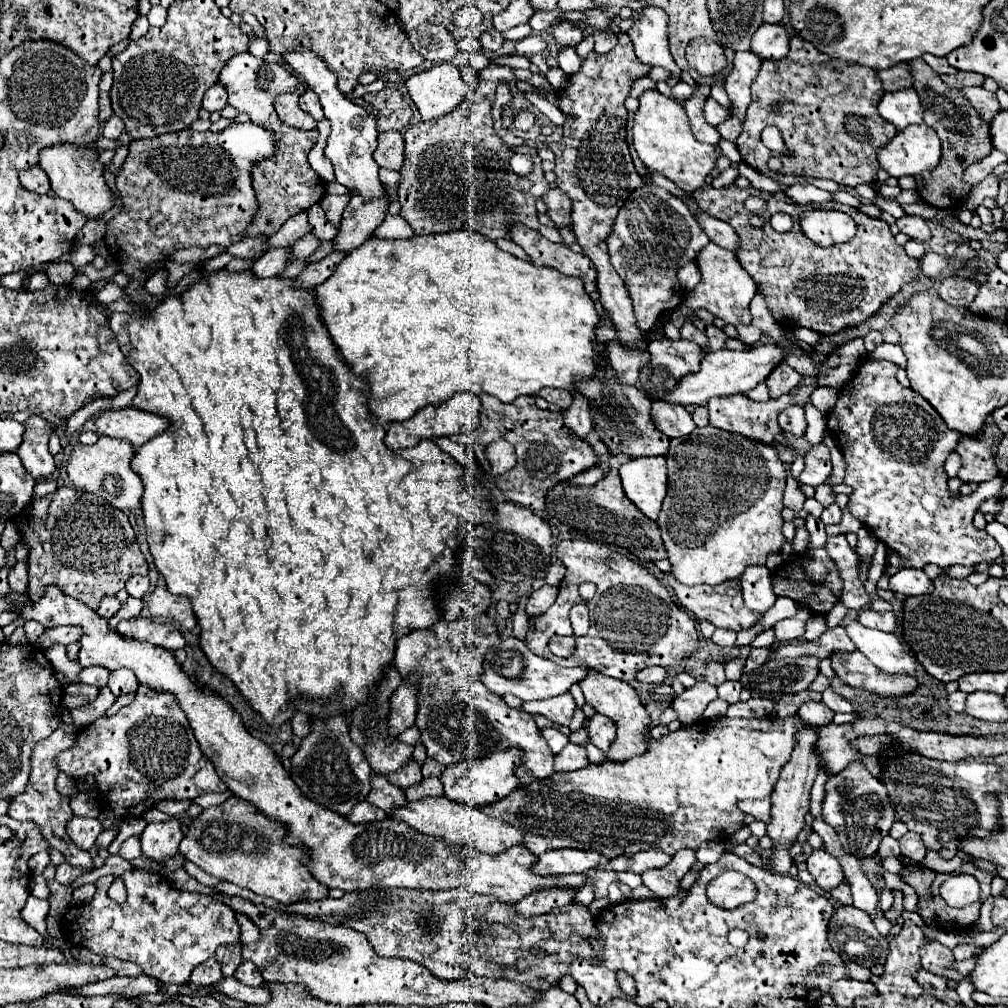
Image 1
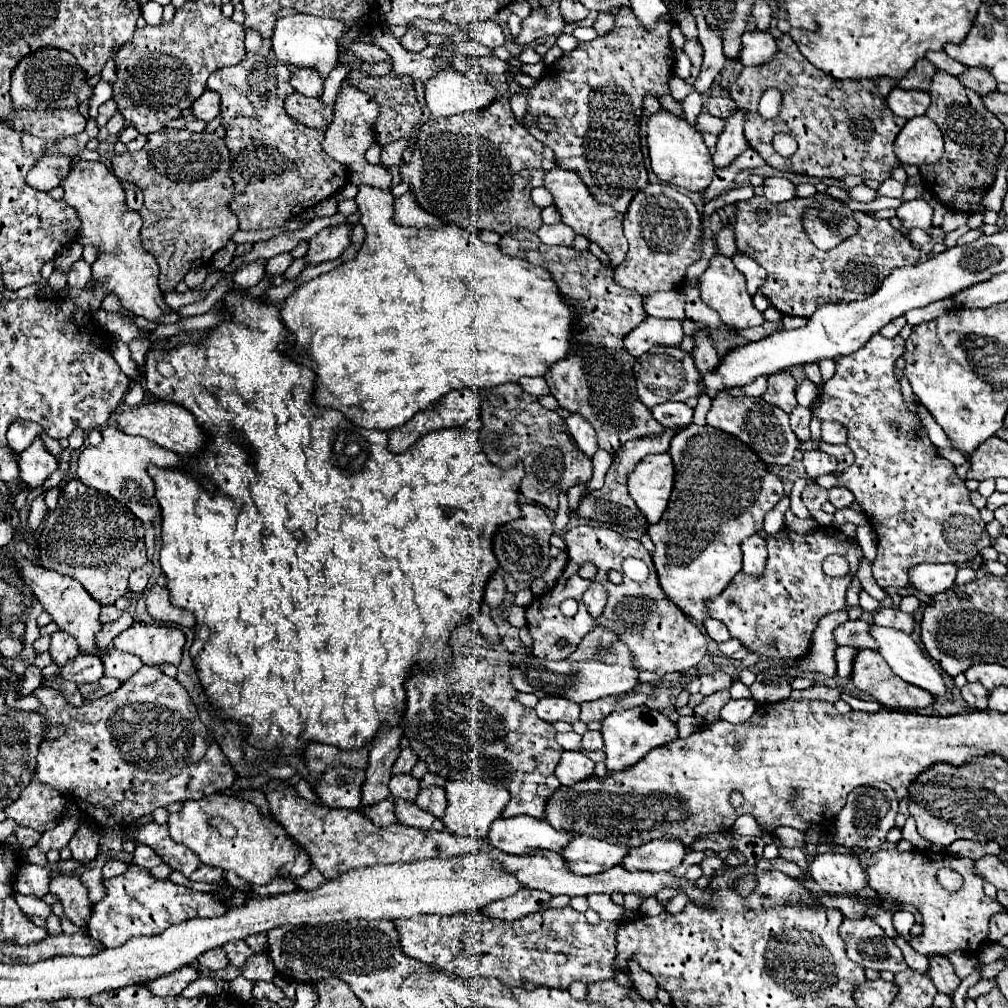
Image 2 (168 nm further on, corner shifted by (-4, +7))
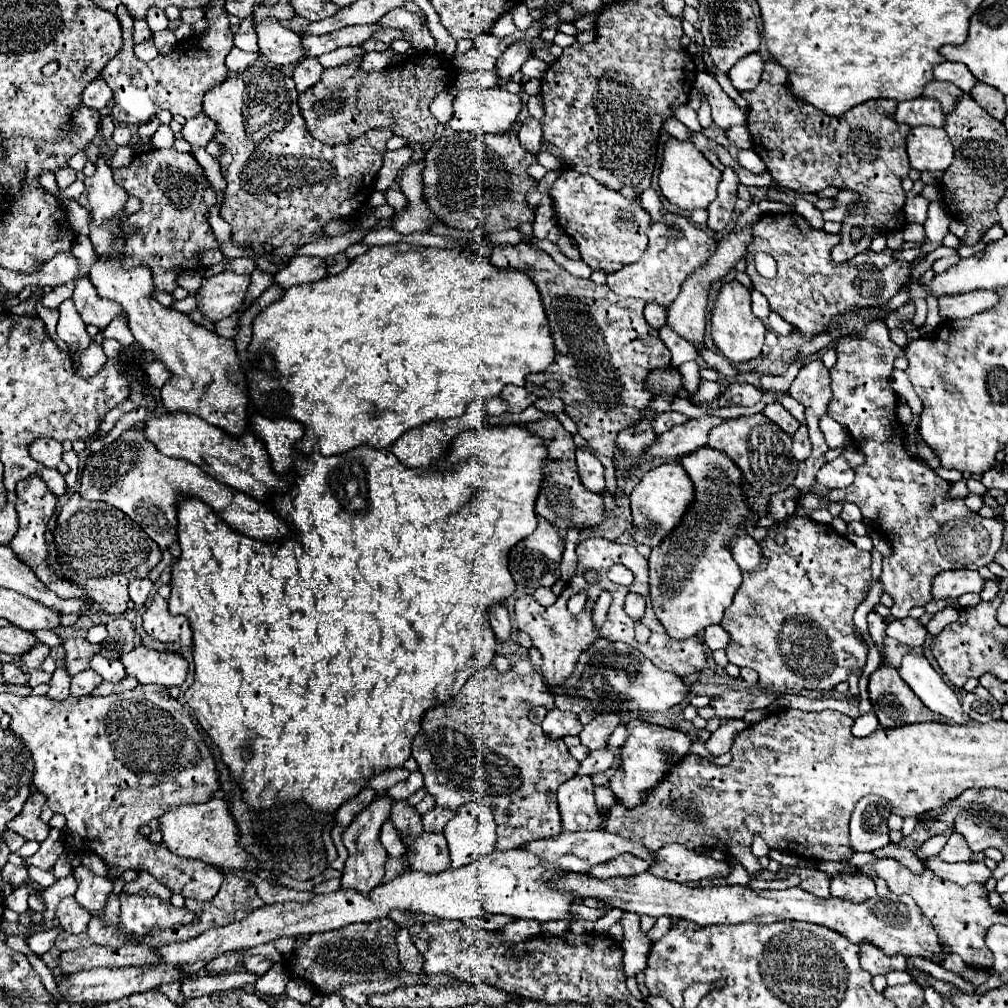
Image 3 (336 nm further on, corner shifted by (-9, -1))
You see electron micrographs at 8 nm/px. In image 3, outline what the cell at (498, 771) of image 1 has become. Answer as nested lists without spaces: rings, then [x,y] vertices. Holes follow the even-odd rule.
[[[465,803],[455,809],[443,833],[449,843],[451,867],[463,867],[495,851],[495,815],[485,803]]]

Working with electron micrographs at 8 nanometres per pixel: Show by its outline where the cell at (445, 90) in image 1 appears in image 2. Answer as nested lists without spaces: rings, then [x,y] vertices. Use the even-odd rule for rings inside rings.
[[[442,71],[426,81],[426,103],[432,117],[482,111],[494,99],[498,99],[498,91],[490,83],[470,81],[458,71]]]

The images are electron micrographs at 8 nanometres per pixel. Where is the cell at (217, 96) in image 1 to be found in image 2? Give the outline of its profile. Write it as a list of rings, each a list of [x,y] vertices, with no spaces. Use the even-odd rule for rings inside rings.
[[[204,91],[198,101],[192,103],[192,113],[196,119],[208,123],[220,113],[220,97],[214,91]]]

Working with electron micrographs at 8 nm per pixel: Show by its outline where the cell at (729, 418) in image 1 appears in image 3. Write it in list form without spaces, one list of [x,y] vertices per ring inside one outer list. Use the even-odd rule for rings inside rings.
[[[761,413],[729,419],[713,427],[709,431],[709,445],[731,455],[731,459],[739,463],[739,469],[743,471],[747,483],[763,497],[771,497],[791,485],[799,471],[797,459],[791,455],[791,435],[785,433],[779,425],[771,423],[771,419]]]

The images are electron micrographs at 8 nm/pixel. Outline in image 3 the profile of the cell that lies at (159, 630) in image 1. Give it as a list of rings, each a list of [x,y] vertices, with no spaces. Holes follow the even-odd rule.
[[[143,645],[121,655],[127,675],[135,677],[139,683],[157,683],[165,687],[181,685],[187,675],[187,661],[179,653],[155,651]]]

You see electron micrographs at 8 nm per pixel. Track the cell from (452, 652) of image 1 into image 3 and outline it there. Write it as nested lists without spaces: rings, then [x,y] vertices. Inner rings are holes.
[[[519,661],[505,673],[497,671],[495,667],[485,667],[467,679],[451,703],[431,707],[423,715],[419,733],[413,737],[411,755],[419,763],[419,771],[425,777],[425,789],[435,797],[435,805],[449,809],[469,801],[483,801],[491,805],[497,823],[495,849],[499,851],[517,849],[531,839],[543,839],[563,831],[555,791],[579,769],[579,761],[571,759],[563,739],[555,741],[547,737],[539,725],[529,721],[529,709],[535,705],[553,707],[553,699],[543,683],[543,677],[537,673],[537,669],[531,667],[529,661]]]

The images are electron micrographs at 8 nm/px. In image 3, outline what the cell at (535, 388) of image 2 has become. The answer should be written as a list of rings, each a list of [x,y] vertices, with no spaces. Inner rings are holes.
[[[507,385],[501,391],[501,397],[509,403],[509,413],[521,413],[539,399],[537,395],[533,395],[525,387],[517,387],[517,385]]]

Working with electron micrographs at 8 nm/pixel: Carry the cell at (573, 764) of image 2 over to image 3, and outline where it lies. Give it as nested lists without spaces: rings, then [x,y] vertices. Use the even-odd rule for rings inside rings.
[[[575,775],[557,791],[563,831],[599,829],[599,811],[593,797],[591,775]]]

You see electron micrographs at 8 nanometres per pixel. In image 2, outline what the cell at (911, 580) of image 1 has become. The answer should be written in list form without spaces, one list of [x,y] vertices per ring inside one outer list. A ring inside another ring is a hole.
[[[938,563],[938,565],[916,565],[910,571],[910,579],[914,587],[926,595],[938,595],[954,587],[958,567],[952,563]]]

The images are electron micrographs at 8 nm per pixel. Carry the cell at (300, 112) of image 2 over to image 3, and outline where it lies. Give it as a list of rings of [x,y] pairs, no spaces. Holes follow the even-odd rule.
[[[413,53],[403,63],[395,65],[395,67],[375,71],[375,73],[361,73],[359,63],[361,63],[361,59],[355,59],[355,61],[349,61],[349,63],[341,65],[341,67],[325,69],[323,75],[321,75],[321,81],[315,87],[311,87],[309,91],[305,91],[303,95],[299,95],[301,115],[305,119],[305,125],[307,125],[309,133],[325,145],[343,145],[343,143],[349,143],[349,141],[357,139],[359,135],[363,135],[369,129],[385,127],[385,129],[391,129],[393,135],[407,139],[409,147],[415,145],[415,143],[431,141],[439,121],[431,115],[429,101],[439,91],[443,91],[447,87],[447,83],[451,83],[455,79],[453,61],[447,59],[447,57],[439,57],[439,55]]]

